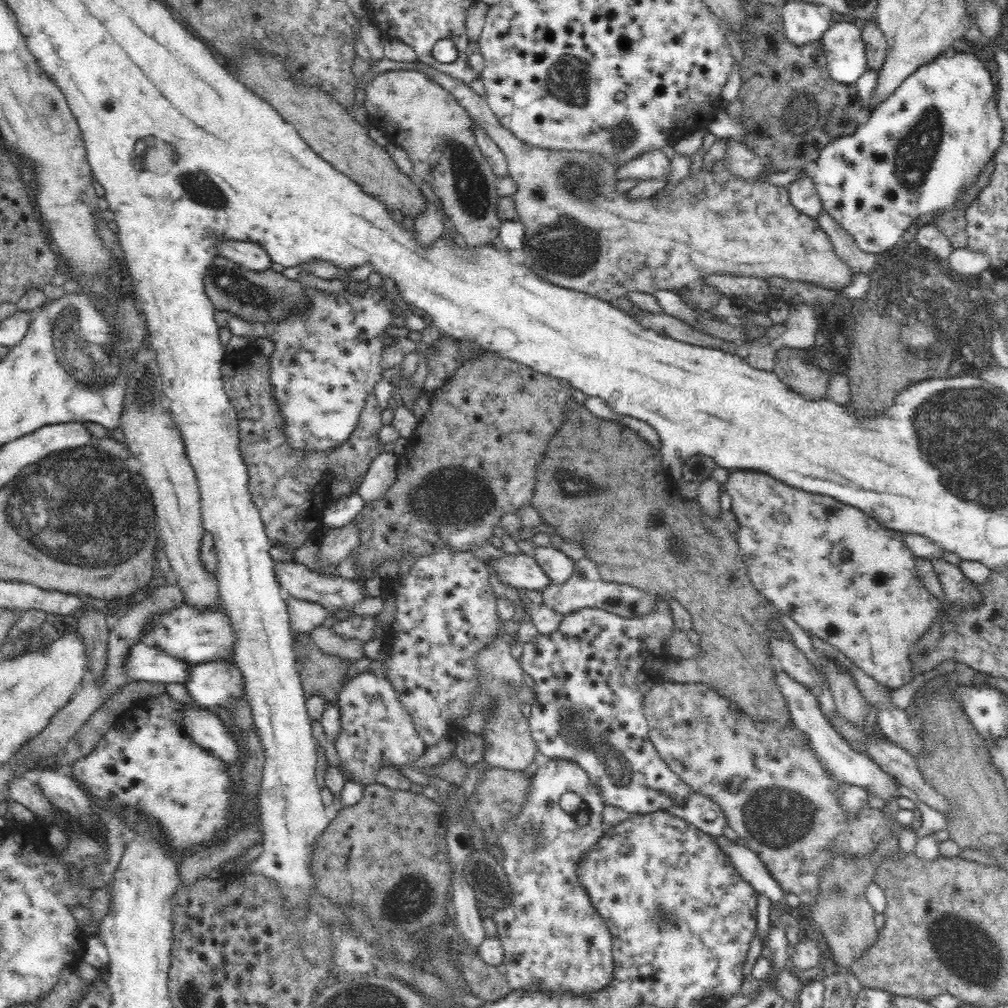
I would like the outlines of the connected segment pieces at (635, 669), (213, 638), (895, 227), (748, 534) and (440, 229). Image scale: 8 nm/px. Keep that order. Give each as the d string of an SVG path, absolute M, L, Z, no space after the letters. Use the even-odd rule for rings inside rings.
M657 601L657 608L644 617L622 617L601 610L600 608L587 607L582 608L579 612L564 615L560 627L555 632L548 635L539 635L534 638L534 640L530 640L528 644L523 646L524 652L522 652L522 657L519 660L519 664L524 672L524 676L522 676L523 683L525 683L533 693L531 701L523 704L522 713L526 716L526 719L529 720L530 733L534 743L536 743L537 750L542 752L544 756L548 756L548 760L569 760L569 762L576 763L587 772L590 782L600 791L605 805L623 808L627 813L640 813L643 815L659 810L664 811L670 805L681 805L685 801L684 798L688 796L688 793L692 792L688 784L675 772L672 772L672 769L665 763L665 760L662 760L660 753L655 749L653 742L650 742L650 738L648 738L648 726L646 726L648 720L644 717L642 710L644 695L648 692L648 689L653 684L664 680L663 672L672 662L680 662L678 657L672 657L670 651L668 651L667 640L674 635L674 632L676 632L676 629L673 623L672 610L667 601ZM562 708L569 708L574 711L574 714L578 714L582 726L576 728L576 730L568 728L568 726L566 726L568 720L564 720L560 715ZM588 738L590 738L590 742L587 742L587 744L591 744L591 746L589 750L586 750L586 748L584 748L584 742L588 741Z
M183 603L179 608L154 619L155 647L169 656L180 658L190 665L210 663L227 655L235 648L236 632L223 608L199 610Z
M960 52L950 57L938 55L928 64L923 64L916 69L903 83L880 105L874 106L871 110L870 120L866 125L861 125L852 135L842 136L834 140L824 148L817 156L817 160L810 168L816 192L821 198L823 210L825 210L842 228L845 228L860 251L872 254L886 252L892 246L903 240L904 232L921 214L930 214L936 210L947 211L951 209L963 197L963 194L970 188L978 178L982 168L988 164L992 156L1000 150L1003 138L1003 123L997 110L996 87L990 78L990 72L984 67L982 60L976 52Z
M733 469L725 482L725 486L726 492L731 496L732 512L739 524L740 534L737 538L739 549L748 567L752 585L760 592L760 595L774 603L774 606L782 612L782 615L790 616L806 633L817 636L824 640L824 643L838 649L840 653L846 656L846 659L850 659L857 668L862 669L878 684L890 689L910 684L910 681L916 676L915 668L911 666L911 651L918 643L920 636L931 628L932 622L935 621L945 605L934 594L928 592L924 582L921 582L914 563L915 556L904 543L904 535L900 531L880 526L880 523L876 522L874 518L868 518L858 508L852 508L844 502L838 502L836 498L820 496L820 494L808 494L808 492L802 492L798 488L790 488L790 486L786 486L786 484L782 484L782 482L774 480L772 476L768 476L764 472L758 472L758 470L754 472L754 470Z
M426 202L426 210L422 210L415 218L416 241L422 247L432 247L445 234L444 219L446 214L433 203Z

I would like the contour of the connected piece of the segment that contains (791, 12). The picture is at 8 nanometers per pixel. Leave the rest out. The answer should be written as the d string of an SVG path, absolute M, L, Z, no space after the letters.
M789 1L783 7L785 35L790 43L799 47L805 48L808 44L821 40L833 21L820 14L817 3Z

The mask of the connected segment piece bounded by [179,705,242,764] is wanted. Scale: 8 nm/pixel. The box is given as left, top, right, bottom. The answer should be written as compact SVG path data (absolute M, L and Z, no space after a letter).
M182 705L179 714L183 721L184 736L189 736L202 750L212 753L227 764L234 764L238 760L236 754L242 749L218 715L188 705Z

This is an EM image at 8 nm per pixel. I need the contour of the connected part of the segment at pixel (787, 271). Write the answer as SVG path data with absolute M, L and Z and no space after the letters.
M416 61L416 68L418 71L423 72L430 78L439 82L446 90L451 92L451 95L458 101L458 105L462 106L468 115L473 119L474 123L480 124L480 127L488 133L490 139L502 150L502 153L506 157L507 168L509 176L517 185L517 191L512 194L512 198L515 204L515 209L519 216L519 220L524 225L524 243L523 251L525 253L525 264L530 267L540 278L550 281L552 284L584 292L590 297L598 297L610 302L612 299L627 297L626 294L632 291L640 291L648 294L654 294L657 290L678 290L684 286L692 286L696 282L701 282L703 276L709 274L720 275L738 275L745 277L758 277L758 278L772 278L780 277L788 279L790 281L802 281L812 283L814 285L822 285L828 289L842 290L848 286L852 280L853 272L851 266L848 266L834 251L832 242L828 237L828 234L820 228L819 222L816 218L810 218L807 214L800 212L789 199L789 189L786 187L780 187L768 183L765 176L757 177L754 181L748 181L748 179L740 179L740 177L734 177L726 167L724 167L723 158L709 170L698 172L697 176L690 176L680 181L675 188L672 189L670 194L656 193L654 196L647 199L637 200L626 199L626 194L620 196L616 193L616 188L619 183L616 176L620 170L620 165L612 165L608 162L607 158L604 158L600 153L588 153L584 151L552 151L550 149L544 149L540 147L532 147L524 141L516 139L516 136L508 128L504 128L503 124L498 121L495 113L490 109L490 105L487 104L486 97L478 95L471 85L466 85L462 80L454 79L450 75L439 71L432 65L426 65Z

